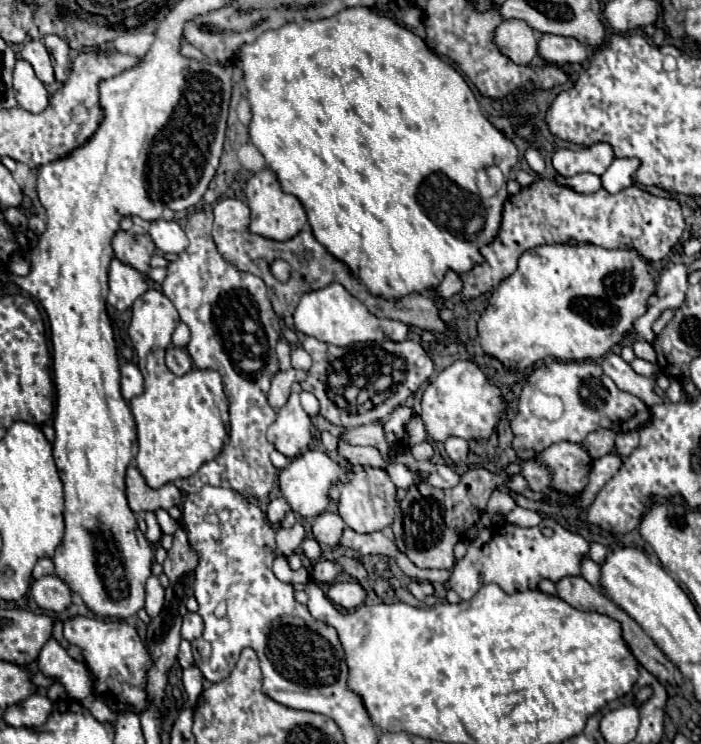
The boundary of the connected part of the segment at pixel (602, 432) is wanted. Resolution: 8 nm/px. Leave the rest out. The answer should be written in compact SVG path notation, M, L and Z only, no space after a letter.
M597 429L587 435L581 443L593 459L599 459L611 451L615 451L615 433L611 429Z

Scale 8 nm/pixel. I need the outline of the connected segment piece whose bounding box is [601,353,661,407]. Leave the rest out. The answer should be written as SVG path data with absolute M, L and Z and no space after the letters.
M609 353L603 363L601 363L603 371L615 381L615 385L621 389L621 391L627 391L635 397L639 397L643 403L647 403L649 407L651 405L657 405L661 403L661 397L657 397L653 393L653 387L655 387L655 379L641 379L637 373L633 373L631 365L625 363L617 353Z

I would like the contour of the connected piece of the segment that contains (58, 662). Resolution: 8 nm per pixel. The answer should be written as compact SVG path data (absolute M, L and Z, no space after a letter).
M49 639L45 643L37 663L39 663L39 671L43 675L57 677L73 699L81 701L93 693L93 681L87 665L71 659L57 639Z

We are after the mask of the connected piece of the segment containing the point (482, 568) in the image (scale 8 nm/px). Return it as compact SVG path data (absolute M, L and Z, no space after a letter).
M543 519L543 525L555 531L553 537L543 537L541 527L525 529L511 523L495 523L483 529L477 539L469 543L465 557L455 563L449 579L451 589L467 601L487 583L495 583L511 595L517 591L535 591L543 579L557 583L565 577L581 577L581 561L589 555L589 543L553 519Z

